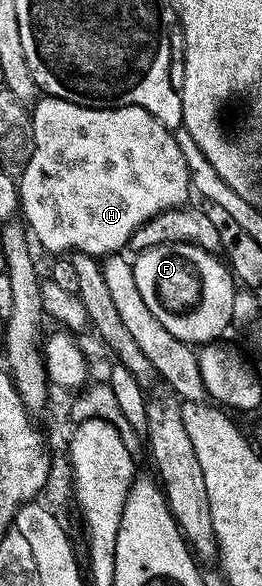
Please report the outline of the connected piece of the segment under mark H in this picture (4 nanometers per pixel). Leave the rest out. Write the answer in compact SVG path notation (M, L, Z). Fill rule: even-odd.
M43 96L32 109L34 150L30 154L29 161L20 171L19 182L19 206L21 214L35 239L48 251L66 253L74 250L95 257L104 257L119 252L120 247L125 248L130 241L136 227L145 223L152 215L159 214L166 209L175 209L177 205L187 204L192 197L192 188L188 167L185 166L184 156L176 145L173 132L160 124L150 112L135 105L118 106L114 109L93 109L90 106L68 103L59 97Z

